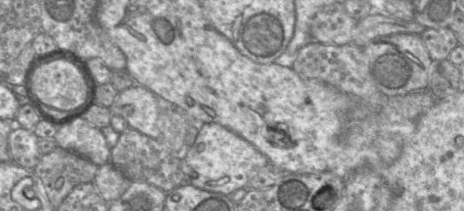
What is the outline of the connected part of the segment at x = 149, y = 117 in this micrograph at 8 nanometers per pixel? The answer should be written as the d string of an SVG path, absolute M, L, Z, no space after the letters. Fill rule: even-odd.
M134 84L120 91L109 109L113 115L122 116L129 128L152 138L161 138L158 99L146 87Z

